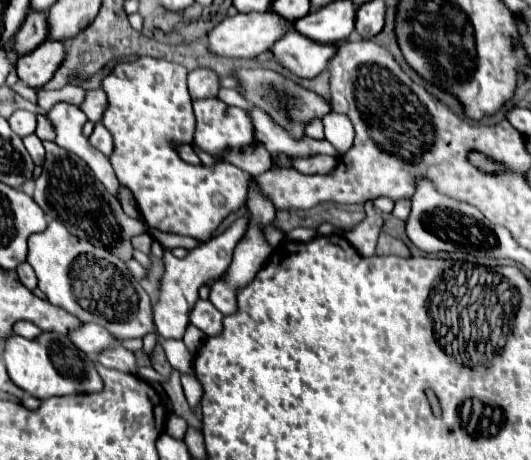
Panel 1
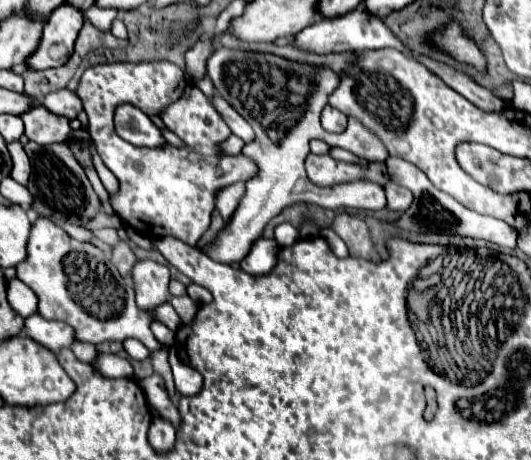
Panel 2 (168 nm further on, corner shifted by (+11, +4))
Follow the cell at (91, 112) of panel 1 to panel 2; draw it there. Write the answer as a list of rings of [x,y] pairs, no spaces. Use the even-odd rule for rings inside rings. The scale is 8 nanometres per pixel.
[[[60,89],[60,91],[48,93],[44,97],[44,105],[48,109],[52,109],[52,113],[60,113],[68,119],[76,119],[76,115],[84,109],[76,91],[70,91],[70,89]]]

